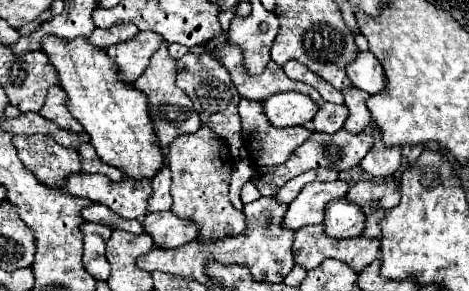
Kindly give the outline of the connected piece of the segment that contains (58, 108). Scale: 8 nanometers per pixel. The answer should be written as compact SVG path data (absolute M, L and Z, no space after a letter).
M60 85L50 87L48 95L46 95L46 103L40 109L40 115L58 123L62 129L70 129L74 133L82 133L82 125L70 115L70 111L66 109L66 93L62 91Z

